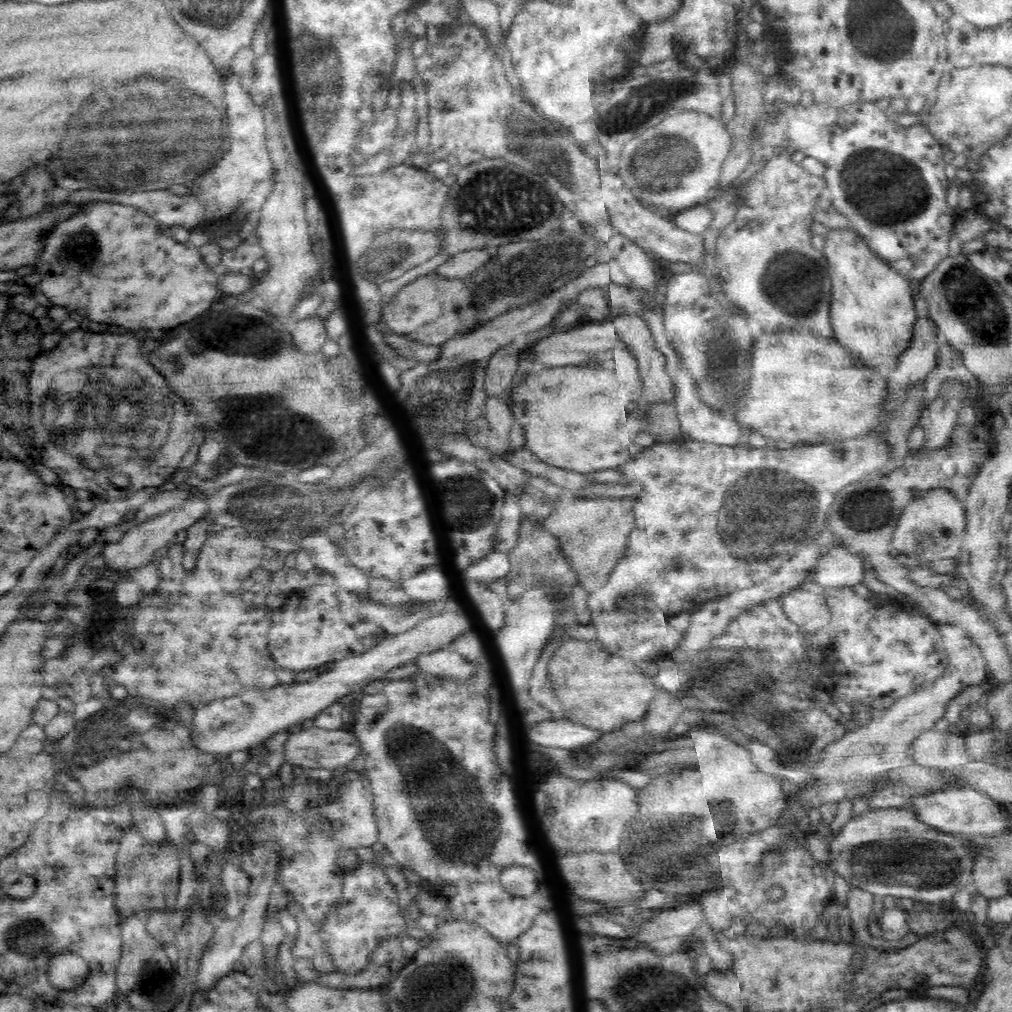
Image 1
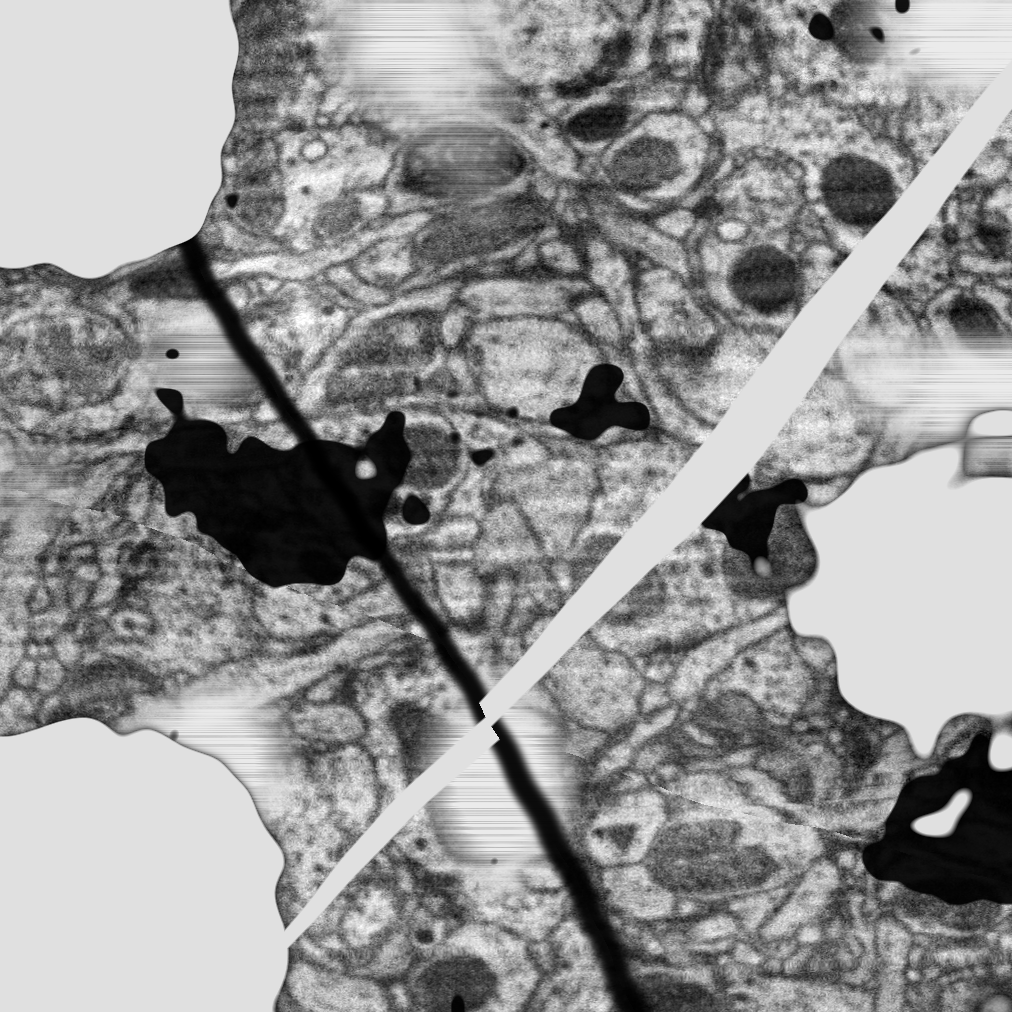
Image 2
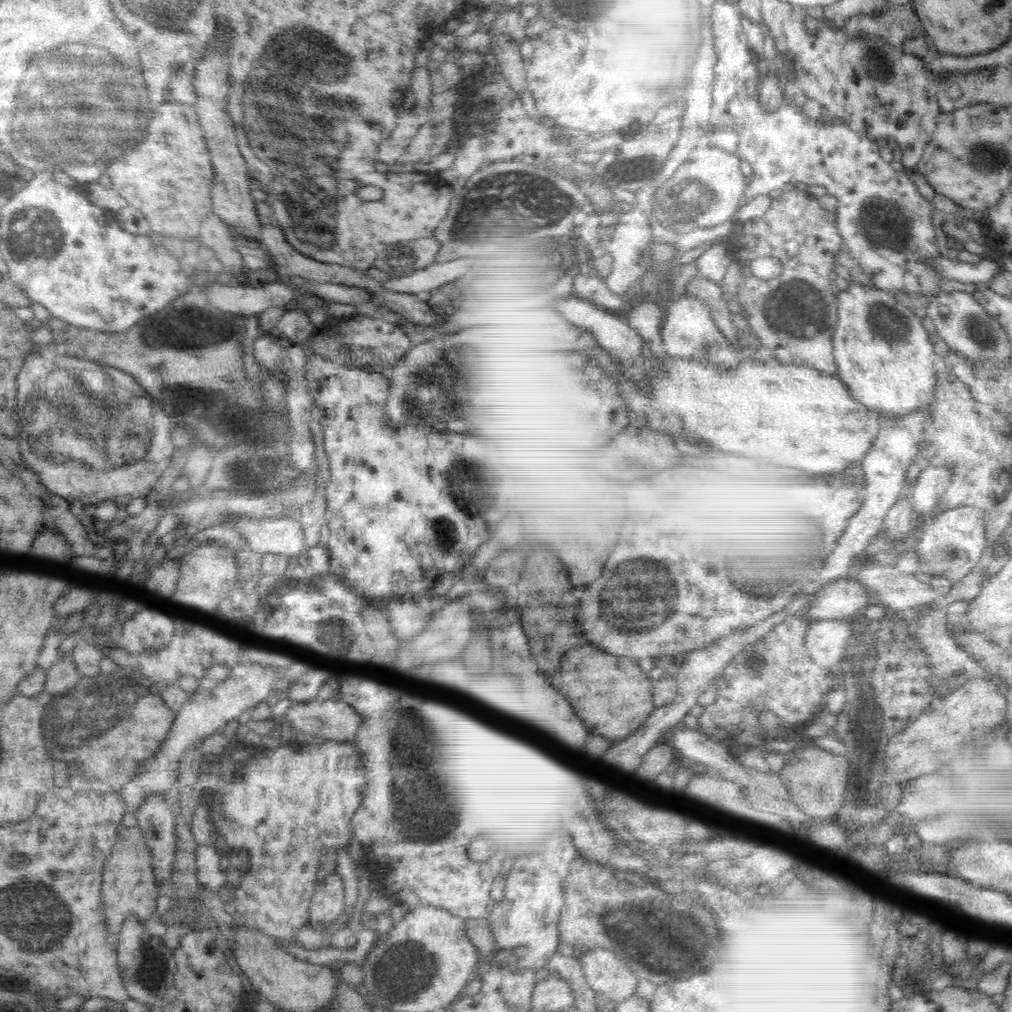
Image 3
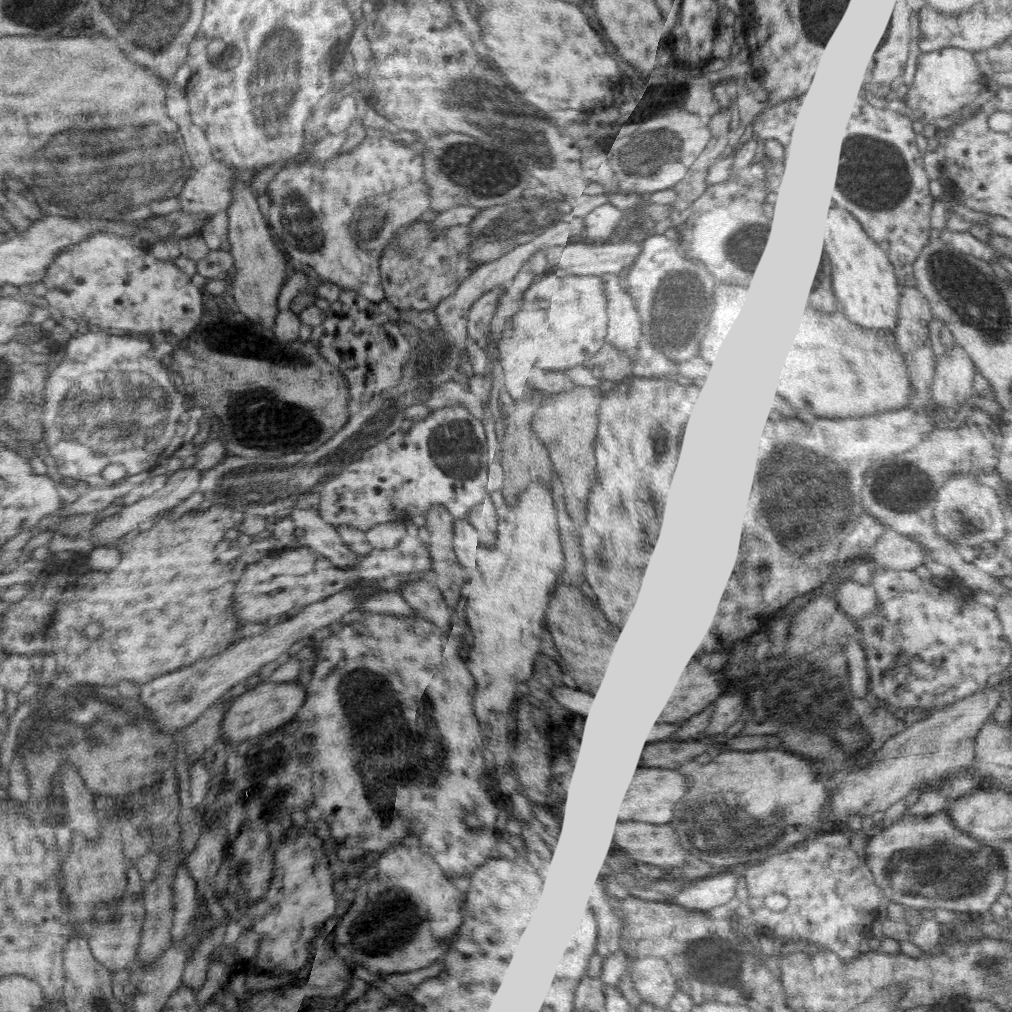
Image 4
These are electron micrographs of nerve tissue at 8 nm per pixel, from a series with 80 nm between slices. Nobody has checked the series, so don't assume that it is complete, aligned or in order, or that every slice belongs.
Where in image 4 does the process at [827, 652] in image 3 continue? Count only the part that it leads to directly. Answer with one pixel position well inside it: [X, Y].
[858, 601]

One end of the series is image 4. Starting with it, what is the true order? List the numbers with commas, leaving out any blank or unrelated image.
4, 1, 2, 3

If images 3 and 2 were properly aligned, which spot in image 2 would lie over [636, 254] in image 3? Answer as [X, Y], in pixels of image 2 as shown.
[598, 218]

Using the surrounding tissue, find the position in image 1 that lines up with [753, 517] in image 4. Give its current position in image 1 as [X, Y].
[707, 519]

